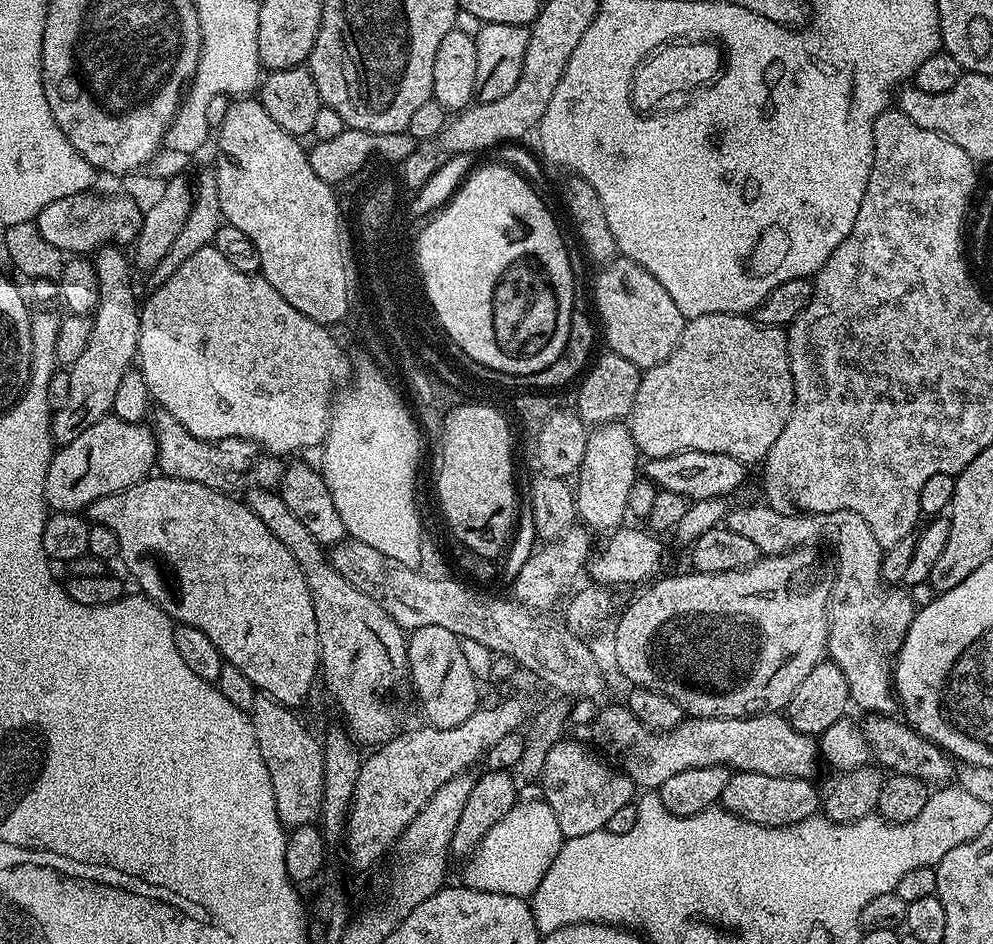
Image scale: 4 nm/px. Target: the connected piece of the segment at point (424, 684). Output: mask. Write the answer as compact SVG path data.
M422 626L411 629L408 642L408 674L410 684L416 687L416 696L420 699L420 708L429 725L434 728L453 728L476 709L481 707L478 681L470 674L470 665L462 654L460 637L450 634L443 626Z

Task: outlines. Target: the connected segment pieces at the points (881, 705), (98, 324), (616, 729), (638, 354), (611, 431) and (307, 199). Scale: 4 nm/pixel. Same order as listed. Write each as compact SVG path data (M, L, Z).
M759 502L760 504L752 504L749 506L749 508L736 508L733 507L731 511L729 511L727 517L726 517L726 527L728 527L730 530L734 530L734 534L742 534L745 536L746 539L749 540L749 542L754 542L754 546L758 546L758 550L760 551L761 554L764 556L783 556L789 552L792 551L794 548L799 548L801 546L807 545L809 542L816 542L812 540L816 540L820 536L820 532L824 536L829 536L830 539L833 540L834 543L836 543L836 577L831 577L830 580L830 595L828 598L828 651L826 653L827 659L831 660L833 664L836 664L838 666L838 670L842 670L842 674L846 674L846 682L848 683L848 694L851 700L851 703L853 705L856 704L860 708L869 708L867 711L872 714L888 714L893 711L892 709L892 704L894 708L894 668L893 665L896 663L896 656L898 653L900 653L900 647L902 646L902 642L904 641L904 636L905 634L910 630L910 626L912 625L912 620L916 617L917 614L917 607L915 604L912 602L912 597L909 595L907 591L901 590L899 587L896 586L889 586L884 583L883 578L880 576L880 562L882 559L882 549L880 546L880 543L878 542L878 538L874 538L874 534L870 534L870 526L866 526L866 522L863 520L862 517L860 517L858 514L854 514L853 512L817 512L815 514L796 514L800 516L788 516L792 514L785 514L781 509L778 508L772 508L767 502Z
M105 246L95 253L94 263L100 283L100 297L92 316L90 342L86 342L86 350L82 350L78 362L67 369L70 394L66 397L66 406L52 413L52 439L60 446L74 442L78 434L90 430L94 422L111 413L114 394L118 394L122 378L137 359L140 313L136 292L131 284L134 268L129 253L116 246Z
M620 703L609 708L601 707L590 731L591 743L640 790L659 790L666 778L674 778L674 774L698 766L722 764L738 772L797 776L803 780L815 777L816 772L817 741L794 730L787 715L775 712L761 712L754 716L685 718L677 728L658 732L638 722L631 710Z
M617 258L611 260L609 264L603 265L596 276L596 312L600 315L599 323L602 325L602 336L608 339L607 347L613 352L617 352L622 358L634 362L634 366L641 370L653 368L656 364L661 364L666 357L675 350L680 341L680 336L684 332L686 318L674 306L674 298L666 294L662 282L650 274L650 270L643 268L638 262L627 258Z
M627 423L601 424L589 431L586 454L582 458L578 479L574 484L576 515L583 527L593 533L611 534L625 523L630 486L638 479L636 460L638 461L636 443Z
M240 98L229 103L226 118L218 126L220 132L220 157L216 160L214 173L217 178L220 214L227 223L238 226L254 246L258 246L260 272L265 280L306 318L326 326L326 256L332 262L340 262L336 229L342 220L336 205L333 185L322 182L310 166L308 152L301 141L292 136L264 107L252 98Z

